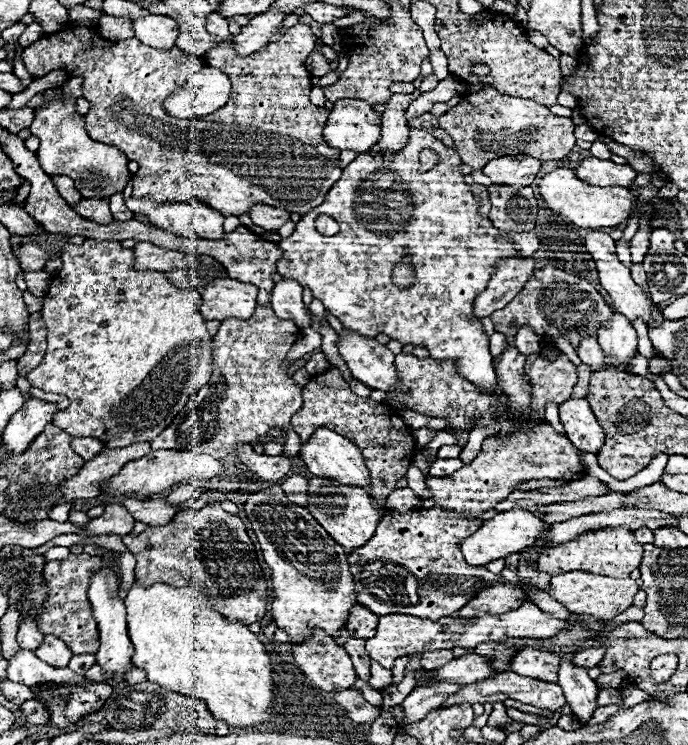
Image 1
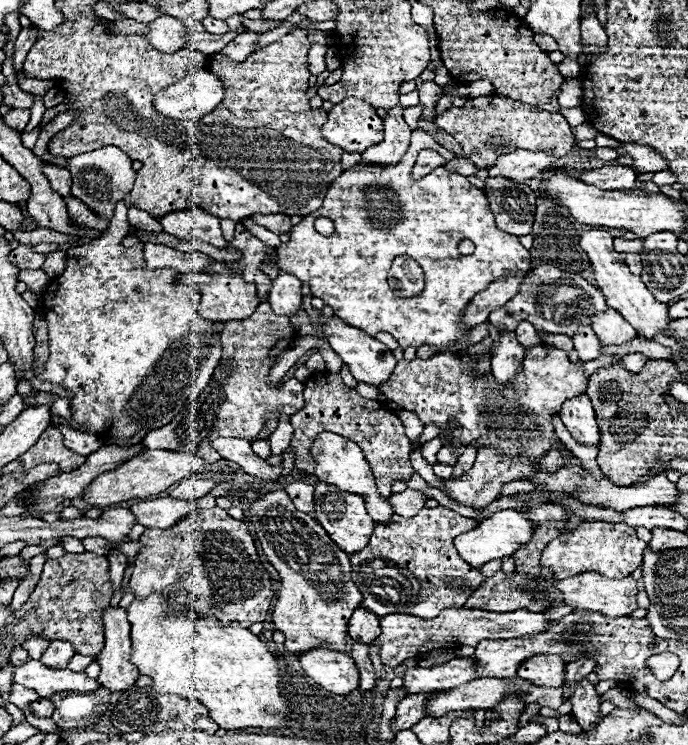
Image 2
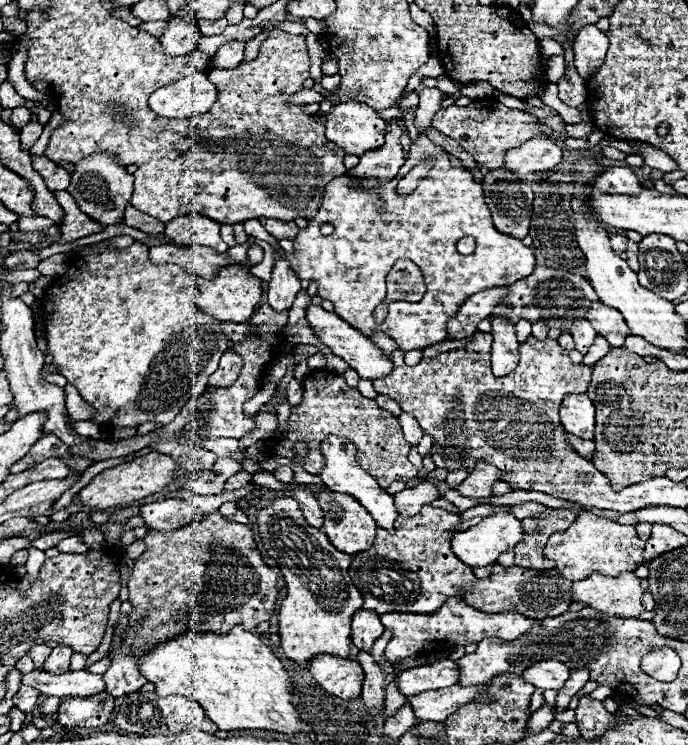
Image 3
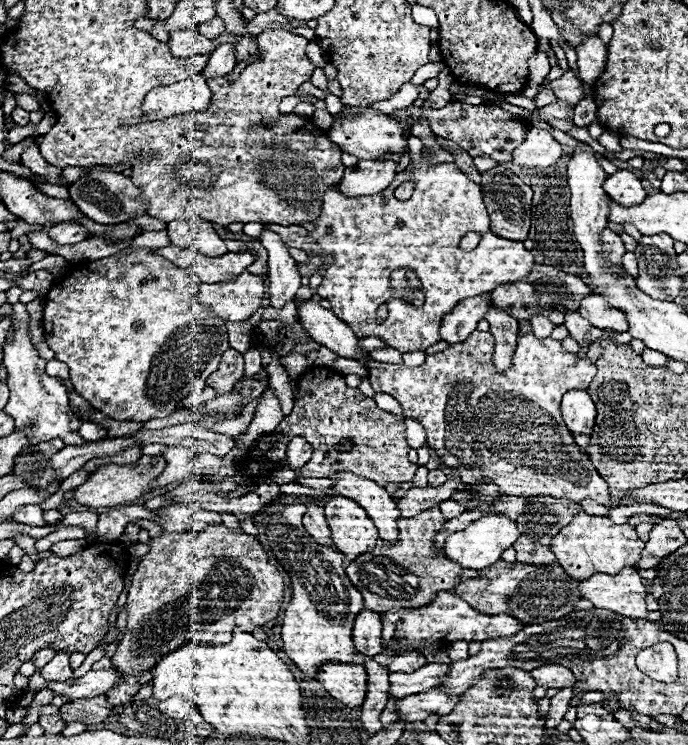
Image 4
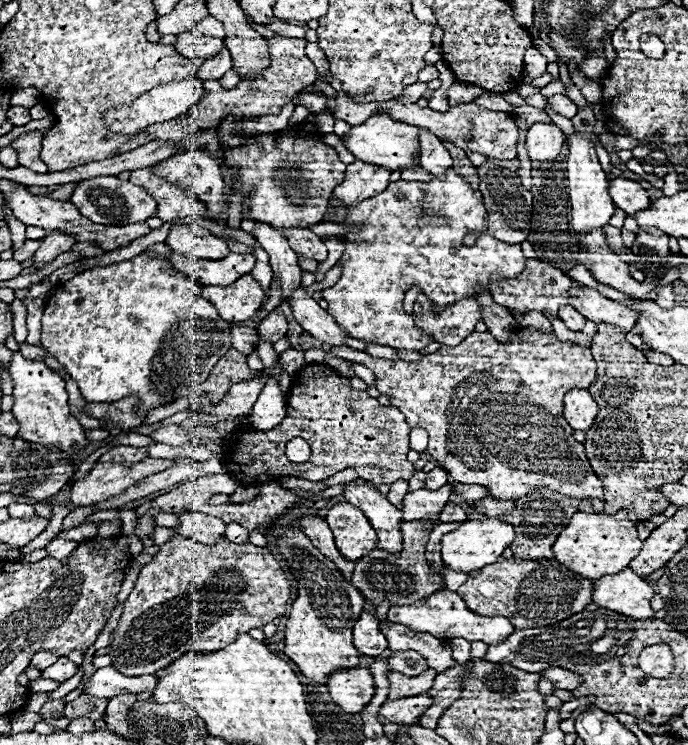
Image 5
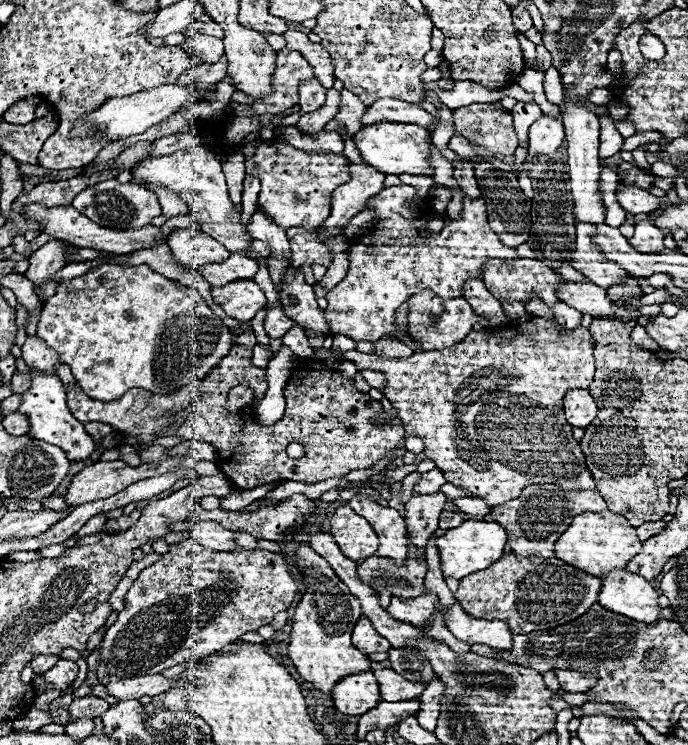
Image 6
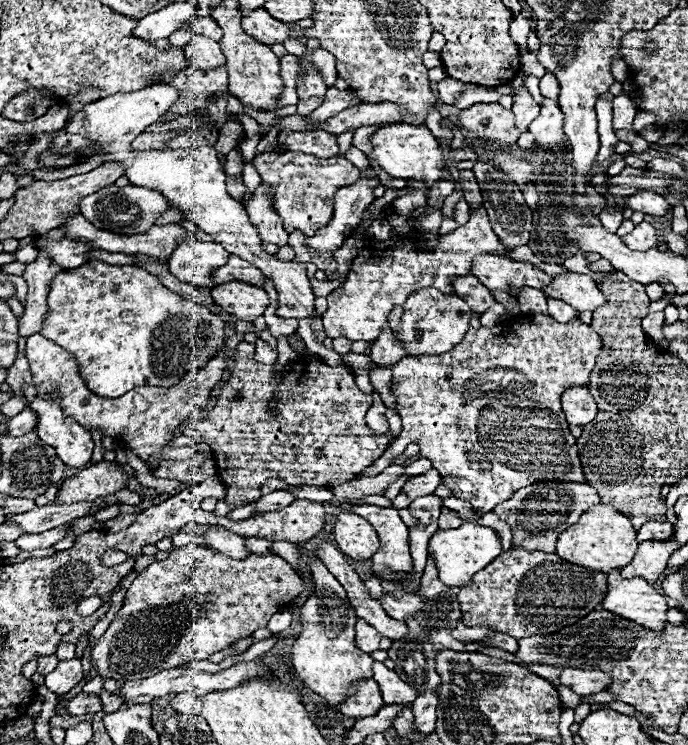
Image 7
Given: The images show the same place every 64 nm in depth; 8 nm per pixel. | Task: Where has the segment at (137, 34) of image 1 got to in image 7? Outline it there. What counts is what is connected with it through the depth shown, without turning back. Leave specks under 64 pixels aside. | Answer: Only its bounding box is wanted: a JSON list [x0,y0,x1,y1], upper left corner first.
[184,34,226,70]

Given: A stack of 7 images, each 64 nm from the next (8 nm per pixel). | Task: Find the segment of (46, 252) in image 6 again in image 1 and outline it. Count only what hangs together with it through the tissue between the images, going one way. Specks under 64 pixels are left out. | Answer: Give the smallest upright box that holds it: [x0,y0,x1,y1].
[74,198,112,222]

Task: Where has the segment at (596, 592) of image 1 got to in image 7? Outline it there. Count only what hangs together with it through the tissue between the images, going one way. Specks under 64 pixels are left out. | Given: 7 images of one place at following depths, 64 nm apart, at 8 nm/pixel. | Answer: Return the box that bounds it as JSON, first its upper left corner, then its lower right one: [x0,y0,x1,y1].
[602,570,666,630]

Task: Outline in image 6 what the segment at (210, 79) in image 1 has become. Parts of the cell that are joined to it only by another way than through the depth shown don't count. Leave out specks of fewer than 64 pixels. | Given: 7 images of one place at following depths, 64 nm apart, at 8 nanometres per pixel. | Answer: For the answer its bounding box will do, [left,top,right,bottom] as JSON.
[72,84,194,142]

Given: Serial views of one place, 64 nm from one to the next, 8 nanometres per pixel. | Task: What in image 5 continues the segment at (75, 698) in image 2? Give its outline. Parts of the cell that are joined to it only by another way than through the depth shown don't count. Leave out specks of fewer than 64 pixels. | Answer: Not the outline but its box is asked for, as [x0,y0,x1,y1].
[64,696,106,722]

